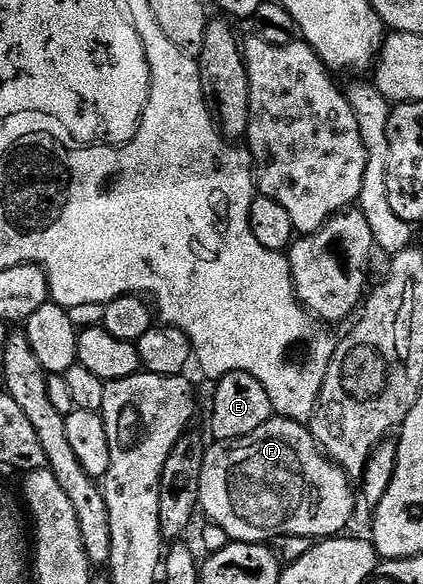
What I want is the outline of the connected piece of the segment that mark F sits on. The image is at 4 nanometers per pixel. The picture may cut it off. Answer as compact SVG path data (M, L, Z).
M280 417L267 420L255 433L242 439L214 442L203 457L199 497L200 510L209 518L206 520L214 527L221 527L230 540L238 543L268 544L269 535L298 535L313 541L337 537L346 530L344 527L353 519L353 510L359 506L354 484L318 447L312 430L304 422Z

